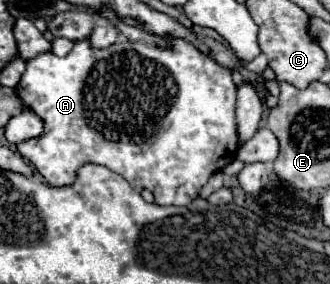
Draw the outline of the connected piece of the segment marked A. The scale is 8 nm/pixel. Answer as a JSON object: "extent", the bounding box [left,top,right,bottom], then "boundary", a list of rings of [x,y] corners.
{"extent":[16,37,238,205],"boundary":[[[170,37],[168,49],[156,49],[156,47],[150,47],[144,43],[132,43],[128,39],[118,39],[108,49],[92,49],[92,45],[88,45],[86,39],[76,41],[74,49],[66,57],[56,57],[52,51],[48,51],[48,53],[40,53],[40,55],[28,59],[26,71],[22,73],[22,77],[16,85],[16,95],[20,97],[20,101],[24,101],[24,107],[34,111],[44,123],[44,133],[36,139],[28,139],[28,141],[20,143],[18,151],[26,161],[30,161],[36,167],[36,171],[50,185],[56,185],[56,187],[70,185],[76,177],[76,169],[82,163],[96,163],[96,165],[108,167],[110,171],[122,175],[136,191],[150,189],[154,193],[154,201],[158,205],[188,205],[192,199],[198,197],[200,189],[206,185],[210,175],[214,175],[216,171],[222,171],[230,161],[236,159],[236,151],[238,151],[238,133],[236,133],[236,117],[234,117],[236,85],[232,83],[230,69],[218,65],[214,59],[210,59],[206,53],[202,53],[196,45],[192,45],[184,39]]]}

